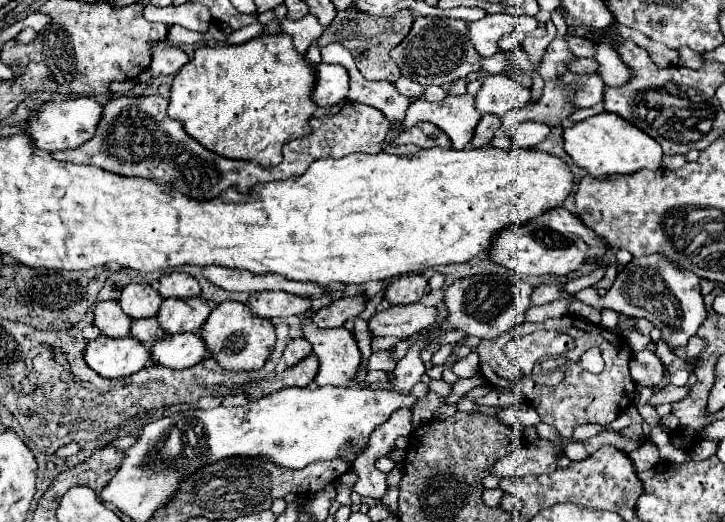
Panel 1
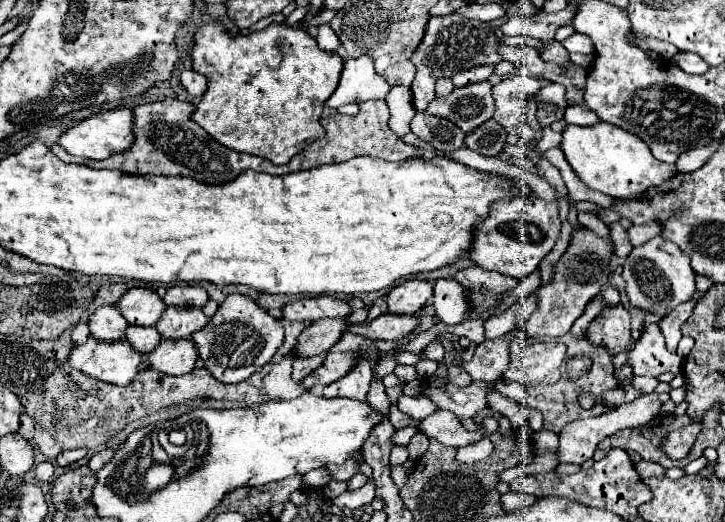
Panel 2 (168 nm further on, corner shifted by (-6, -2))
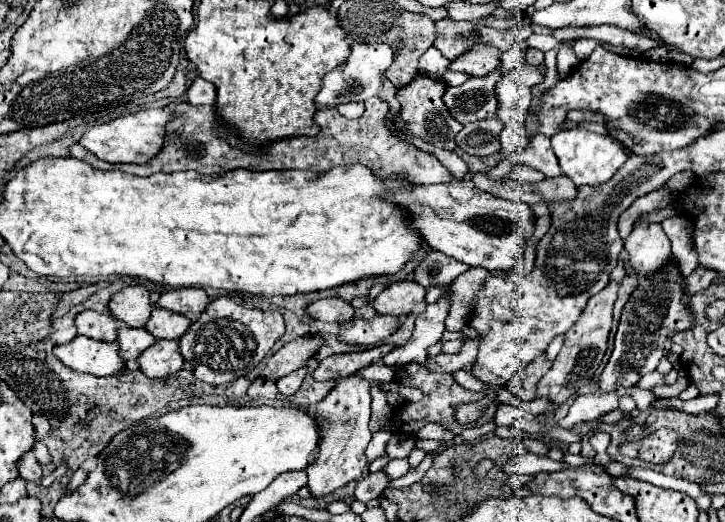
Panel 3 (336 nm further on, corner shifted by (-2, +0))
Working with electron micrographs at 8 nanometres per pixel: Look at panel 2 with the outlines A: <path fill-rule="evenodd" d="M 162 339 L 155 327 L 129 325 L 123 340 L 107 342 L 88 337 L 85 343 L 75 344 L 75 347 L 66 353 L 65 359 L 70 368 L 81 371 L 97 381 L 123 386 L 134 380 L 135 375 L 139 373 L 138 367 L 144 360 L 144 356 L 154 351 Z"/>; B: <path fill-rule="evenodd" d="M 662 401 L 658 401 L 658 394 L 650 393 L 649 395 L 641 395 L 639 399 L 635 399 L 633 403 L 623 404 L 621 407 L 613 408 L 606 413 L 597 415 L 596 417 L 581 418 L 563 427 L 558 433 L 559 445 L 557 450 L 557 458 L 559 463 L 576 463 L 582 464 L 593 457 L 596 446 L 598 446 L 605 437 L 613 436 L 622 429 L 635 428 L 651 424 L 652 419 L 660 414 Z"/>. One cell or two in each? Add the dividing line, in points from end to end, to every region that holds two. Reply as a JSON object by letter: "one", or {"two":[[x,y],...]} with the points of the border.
{"A":{"two":[[124,338],[133,349],[143,357]]},"B":"one"}

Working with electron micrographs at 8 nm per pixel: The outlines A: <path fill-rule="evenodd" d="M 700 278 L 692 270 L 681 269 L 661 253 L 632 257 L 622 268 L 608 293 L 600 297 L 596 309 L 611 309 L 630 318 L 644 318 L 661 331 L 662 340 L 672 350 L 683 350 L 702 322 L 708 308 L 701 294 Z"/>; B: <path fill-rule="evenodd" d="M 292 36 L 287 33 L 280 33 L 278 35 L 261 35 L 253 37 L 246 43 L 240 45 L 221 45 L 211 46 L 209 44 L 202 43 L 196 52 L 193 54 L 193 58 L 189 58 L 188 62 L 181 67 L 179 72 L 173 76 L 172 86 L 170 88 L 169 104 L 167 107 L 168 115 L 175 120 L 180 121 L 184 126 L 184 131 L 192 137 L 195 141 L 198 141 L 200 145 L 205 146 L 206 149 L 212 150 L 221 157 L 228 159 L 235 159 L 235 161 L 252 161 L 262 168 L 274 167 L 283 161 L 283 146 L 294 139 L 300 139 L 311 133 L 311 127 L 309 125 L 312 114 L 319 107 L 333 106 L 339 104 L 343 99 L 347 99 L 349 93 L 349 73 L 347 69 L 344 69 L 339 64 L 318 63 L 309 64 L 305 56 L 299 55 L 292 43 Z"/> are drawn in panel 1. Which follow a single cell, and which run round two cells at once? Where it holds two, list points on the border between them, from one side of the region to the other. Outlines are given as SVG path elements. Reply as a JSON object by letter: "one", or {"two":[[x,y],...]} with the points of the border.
{"A":"one","B":{"two":[[311,64],[314,78],[310,99],[316,106]]}}

